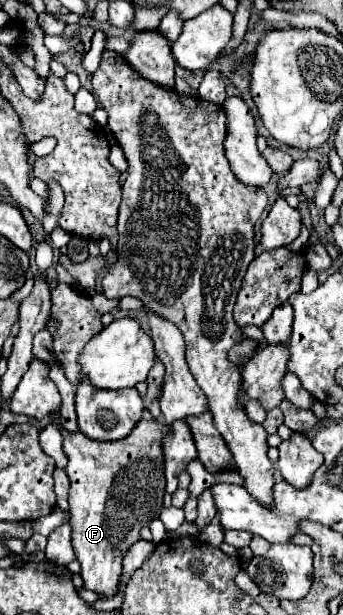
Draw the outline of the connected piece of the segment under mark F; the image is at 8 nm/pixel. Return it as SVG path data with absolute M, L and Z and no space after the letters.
M141 419L129 437L111 443L93 441L79 431L67 433L61 429L63 449L69 457L65 471L71 479L69 523L73 527L73 549L81 563L85 589L103 593L103 597L117 593L125 553L139 541L139 531L159 517L165 495L165 459L161 441L167 433L169 425L153 419Z

